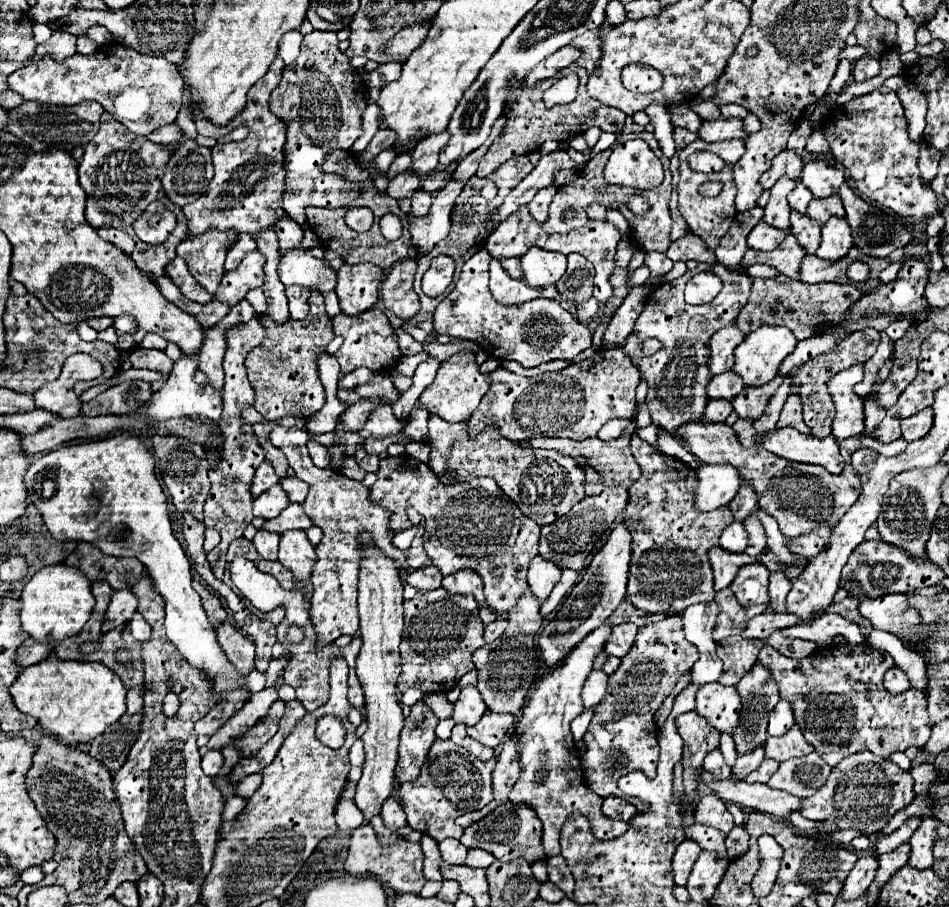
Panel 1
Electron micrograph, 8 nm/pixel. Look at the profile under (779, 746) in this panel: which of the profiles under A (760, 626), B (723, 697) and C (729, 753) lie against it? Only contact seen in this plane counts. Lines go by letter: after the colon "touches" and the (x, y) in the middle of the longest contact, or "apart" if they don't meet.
A: apart
B: apart
C: apart

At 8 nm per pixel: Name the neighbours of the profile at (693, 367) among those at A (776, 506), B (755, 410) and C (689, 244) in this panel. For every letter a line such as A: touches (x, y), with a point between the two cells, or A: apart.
A: touches (688, 422)
B: apart
C: touches (708, 263)

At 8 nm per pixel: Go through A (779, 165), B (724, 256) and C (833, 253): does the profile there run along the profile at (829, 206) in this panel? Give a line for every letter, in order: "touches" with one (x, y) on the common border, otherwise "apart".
A: apart
B: apart
C: touches (832, 216)

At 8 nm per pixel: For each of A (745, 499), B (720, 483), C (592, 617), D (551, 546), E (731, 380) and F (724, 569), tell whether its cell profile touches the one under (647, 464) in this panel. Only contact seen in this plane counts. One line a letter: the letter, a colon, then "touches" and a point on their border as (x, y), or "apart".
A: touches (730, 512)
B: touches (694, 497)
C: touches (630, 557)
D: touches (627, 502)
E: apart
F: touches (711, 568)

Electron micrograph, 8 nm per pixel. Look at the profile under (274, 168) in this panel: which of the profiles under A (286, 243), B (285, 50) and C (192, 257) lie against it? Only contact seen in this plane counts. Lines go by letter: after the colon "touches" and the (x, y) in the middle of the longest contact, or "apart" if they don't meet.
A: touches (277, 220)
B: touches (281, 59)
C: touches (212, 229)

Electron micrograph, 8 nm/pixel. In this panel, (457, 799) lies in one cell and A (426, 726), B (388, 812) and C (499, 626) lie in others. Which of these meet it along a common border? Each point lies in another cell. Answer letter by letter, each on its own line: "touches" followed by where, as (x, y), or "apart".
A: touches (422, 765)
B: touches (405, 814)
C: apart

